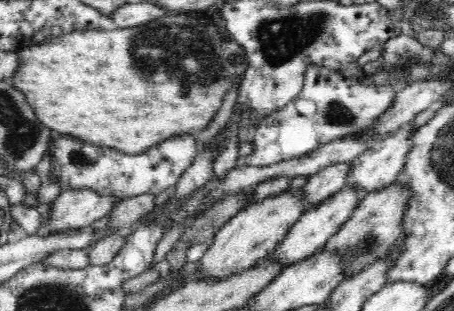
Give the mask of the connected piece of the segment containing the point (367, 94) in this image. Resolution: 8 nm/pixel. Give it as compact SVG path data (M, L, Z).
M310 66L306 72L306 84L298 99L311 100L316 105L316 112L305 117L296 110L296 102L290 101L286 108L274 112L261 120L254 128L254 150L247 157L236 160L234 168L244 165L272 166L278 162L286 162L293 158L300 158L332 140L342 139L342 136L358 135L358 132L368 130L378 121L397 98L398 90L392 85L363 86L359 79L346 78L319 66Z

